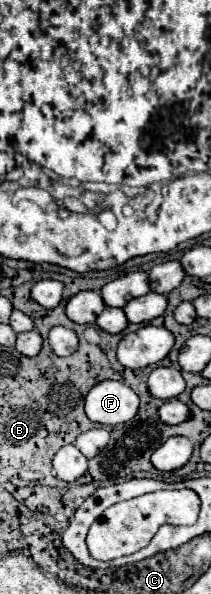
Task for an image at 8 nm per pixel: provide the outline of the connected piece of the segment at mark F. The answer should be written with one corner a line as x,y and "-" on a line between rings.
104,380
86,396
86,416
104,426
128,422
138,412
136,392
120,380

